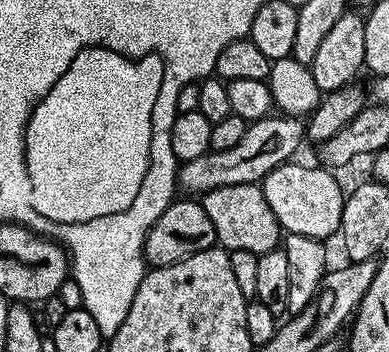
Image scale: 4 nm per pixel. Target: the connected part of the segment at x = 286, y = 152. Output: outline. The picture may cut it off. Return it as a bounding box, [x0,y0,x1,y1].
[170,122,299,202]

